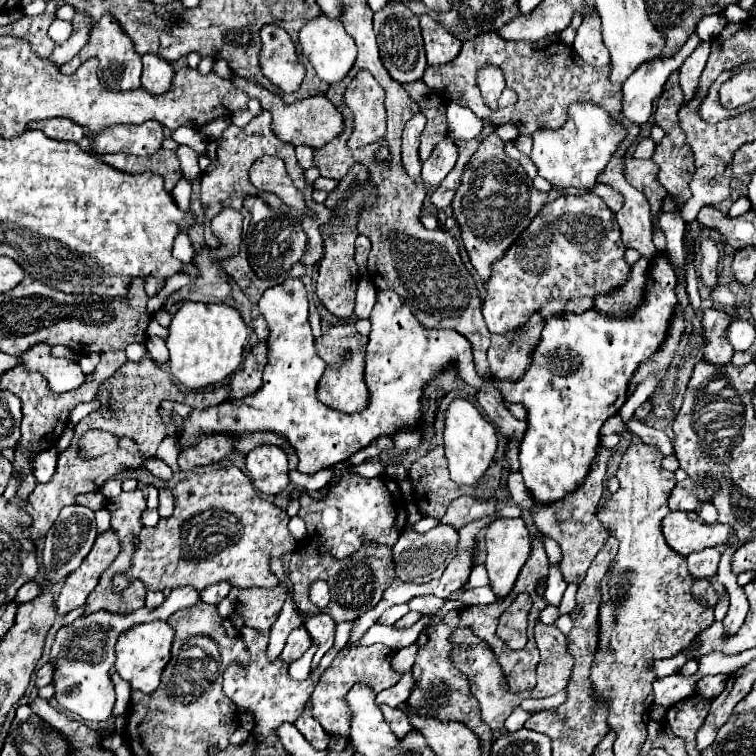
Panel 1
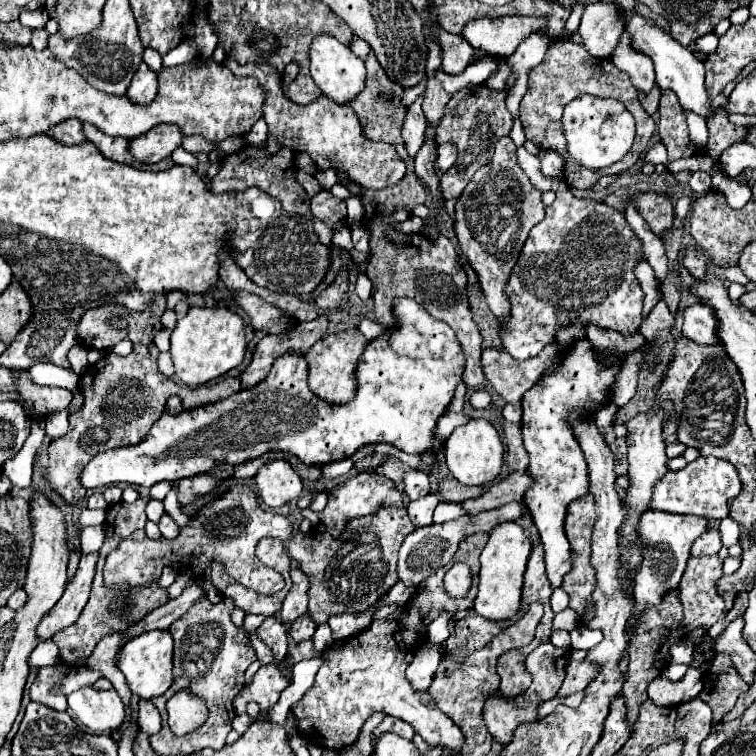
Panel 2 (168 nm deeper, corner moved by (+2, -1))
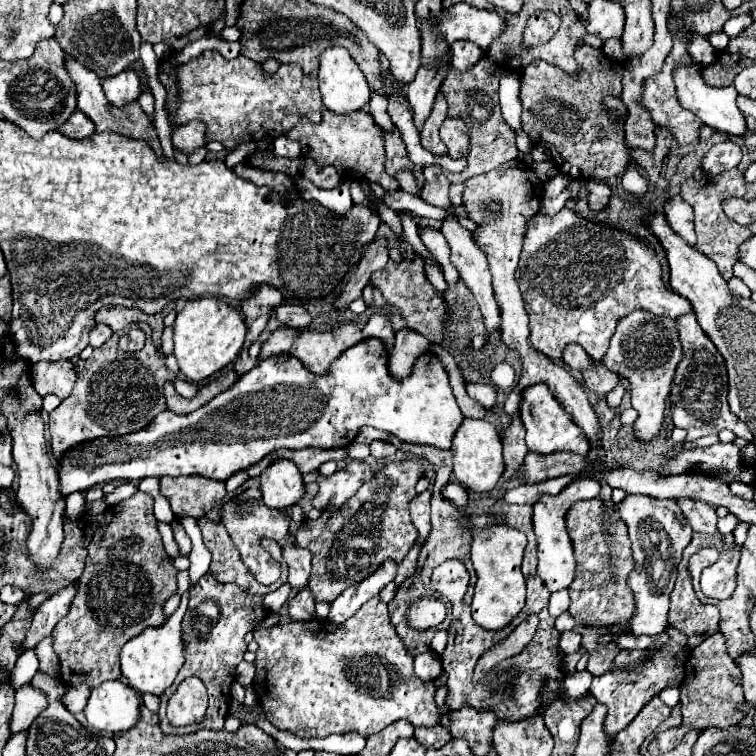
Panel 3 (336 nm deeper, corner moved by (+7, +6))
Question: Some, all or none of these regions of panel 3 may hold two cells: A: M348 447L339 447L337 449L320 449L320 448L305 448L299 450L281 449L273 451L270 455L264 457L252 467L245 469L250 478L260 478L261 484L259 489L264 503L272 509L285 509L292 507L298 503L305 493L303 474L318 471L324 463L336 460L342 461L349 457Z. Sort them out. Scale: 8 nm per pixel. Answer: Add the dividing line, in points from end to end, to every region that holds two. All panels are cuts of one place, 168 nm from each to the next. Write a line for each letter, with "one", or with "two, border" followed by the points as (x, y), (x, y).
A: two, border (302, 474), (290, 460), (282, 458), (273, 461), (261, 473), (260, 477)

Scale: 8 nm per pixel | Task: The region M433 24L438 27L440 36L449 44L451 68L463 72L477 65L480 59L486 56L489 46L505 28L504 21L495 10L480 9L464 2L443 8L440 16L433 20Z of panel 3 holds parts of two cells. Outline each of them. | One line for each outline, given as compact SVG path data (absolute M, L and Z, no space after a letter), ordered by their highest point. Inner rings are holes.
M464 2L443 8L433 24L449 46L455 41L469 41L485 53L505 28L504 21L495 10L480 9Z
M455 41L449 46L451 52L451 68L457 71L468 71L486 56L484 50L469 41Z

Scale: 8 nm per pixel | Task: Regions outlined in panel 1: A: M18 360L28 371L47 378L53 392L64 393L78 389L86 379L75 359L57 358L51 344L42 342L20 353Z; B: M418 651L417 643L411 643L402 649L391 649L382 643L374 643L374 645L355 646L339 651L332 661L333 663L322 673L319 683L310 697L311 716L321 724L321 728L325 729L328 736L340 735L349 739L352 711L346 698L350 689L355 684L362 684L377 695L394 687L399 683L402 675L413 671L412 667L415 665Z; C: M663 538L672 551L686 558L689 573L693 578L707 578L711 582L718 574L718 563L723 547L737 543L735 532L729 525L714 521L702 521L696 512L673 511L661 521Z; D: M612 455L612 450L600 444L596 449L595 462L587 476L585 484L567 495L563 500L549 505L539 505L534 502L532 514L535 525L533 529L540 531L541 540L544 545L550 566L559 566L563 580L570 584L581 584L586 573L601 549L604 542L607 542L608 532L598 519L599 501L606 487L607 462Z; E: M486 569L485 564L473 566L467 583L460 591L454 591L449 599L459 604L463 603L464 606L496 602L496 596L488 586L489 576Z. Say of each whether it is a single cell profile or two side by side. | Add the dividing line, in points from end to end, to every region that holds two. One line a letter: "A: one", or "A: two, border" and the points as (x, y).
A: one
B: two, border (398, 649), (390, 659), (390, 663), (401, 676)
C: two, border (721, 547), (707, 546), (691, 552), (686, 558)
D: two, border (541, 537), (548, 535), (560, 546), (561, 559), (559, 565)
E: two, border (487, 586), (476, 586), (460, 591)

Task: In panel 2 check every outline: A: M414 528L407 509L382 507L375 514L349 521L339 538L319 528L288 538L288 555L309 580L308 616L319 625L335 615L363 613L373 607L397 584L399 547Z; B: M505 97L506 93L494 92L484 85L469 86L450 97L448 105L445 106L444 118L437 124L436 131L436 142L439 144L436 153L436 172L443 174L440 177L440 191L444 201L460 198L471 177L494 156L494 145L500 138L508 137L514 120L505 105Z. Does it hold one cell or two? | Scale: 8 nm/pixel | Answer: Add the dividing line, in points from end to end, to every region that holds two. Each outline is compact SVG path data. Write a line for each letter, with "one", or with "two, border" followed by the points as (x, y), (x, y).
A: one
B: two, border (439, 144), (441, 142), (450, 142), (456, 148), (457, 153), (453, 164), (442, 173)

